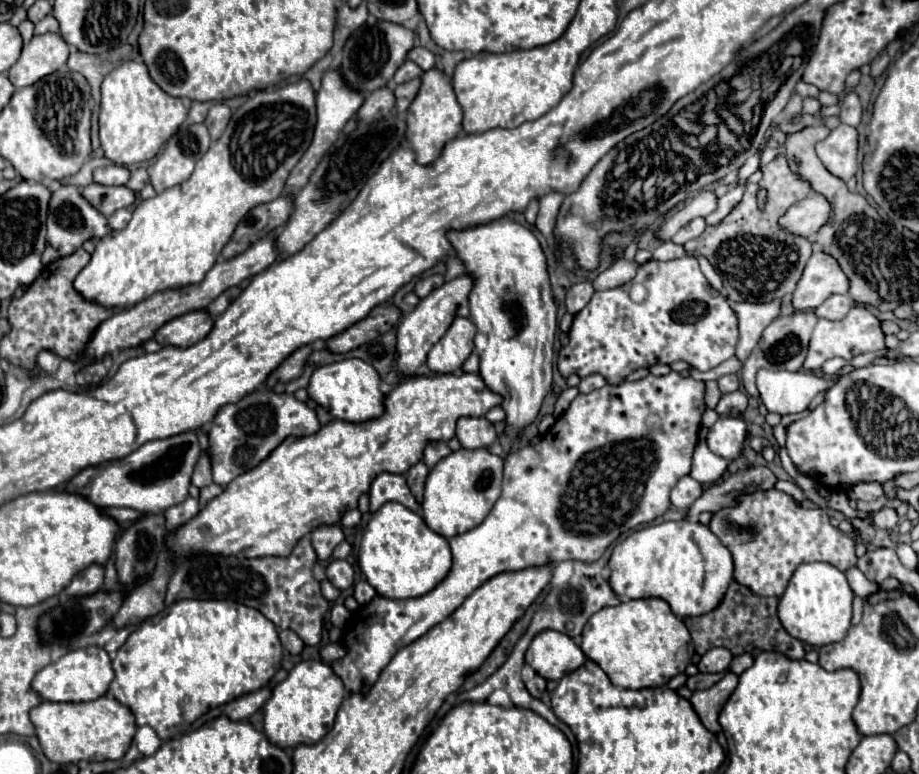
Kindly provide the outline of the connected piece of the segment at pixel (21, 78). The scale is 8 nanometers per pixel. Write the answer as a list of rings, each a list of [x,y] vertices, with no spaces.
[[[60,34],[34,36],[24,48],[18,62],[10,68],[8,78],[16,88],[30,86],[40,78],[60,70],[68,60],[68,44]]]

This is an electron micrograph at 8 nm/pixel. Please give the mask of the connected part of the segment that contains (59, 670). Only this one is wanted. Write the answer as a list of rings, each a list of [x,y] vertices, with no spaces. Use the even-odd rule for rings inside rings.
[[[86,646],[80,650],[70,650],[56,662],[42,668],[32,680],[32,690],[50,702],[88,702],[104,696],[112,678],[114,670],[106,650],[100,646]]]

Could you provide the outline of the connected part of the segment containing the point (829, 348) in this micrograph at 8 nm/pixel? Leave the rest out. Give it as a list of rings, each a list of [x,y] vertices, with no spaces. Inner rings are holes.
[[[854,306],[844,320],[838,320],[838,322],[824,320],[824,318],[818,320],[818,324],[812,332],[808,358],[804,362],[804,368],[818,372],[820,366],[830,358],[840,356],[840,358],[850,360],[862,352],[878,352],[882,348],[886,348],[886,346],[884,346],[884,332],[880,328],[880,320],[876,316],[872,316],[864,306]]]

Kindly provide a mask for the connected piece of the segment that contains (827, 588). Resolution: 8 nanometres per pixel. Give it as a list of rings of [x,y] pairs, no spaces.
[[[826,562],[802,564],[796,568],[794,576],[788,582],[786,592],[778,604],[778,618],[784,630],[810,646],[824,646],[832,642],[840,642],[850,628],[852,620],[852,598],[854,592],[848,586],[844,572]]]

